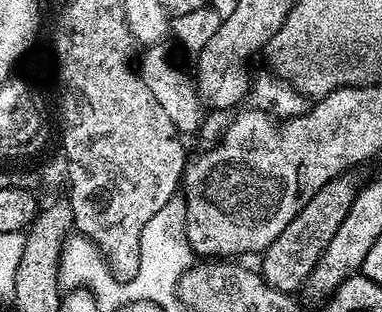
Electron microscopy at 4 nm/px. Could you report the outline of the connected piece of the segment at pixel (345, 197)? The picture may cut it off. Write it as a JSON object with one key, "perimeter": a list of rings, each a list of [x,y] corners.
{"perimeter":[[[341,174],[328,181],[322,189],[316,190],[315,196],[292,218],[292,222],[288,222],[288,226],[284,226],[284,230],[280,230],[280,234],[266,247],[266,251],[261,253],[260,275],[268,286],[272,286],[277,292],[294,294],[297,293],[297,288],[301,289],[305,285],[324,250],[328,250],[328,242],[332,242],[336,230],[340,230],[340,222],[344,222],[354,201],[356,184],[348,177],[350,176]]]}

